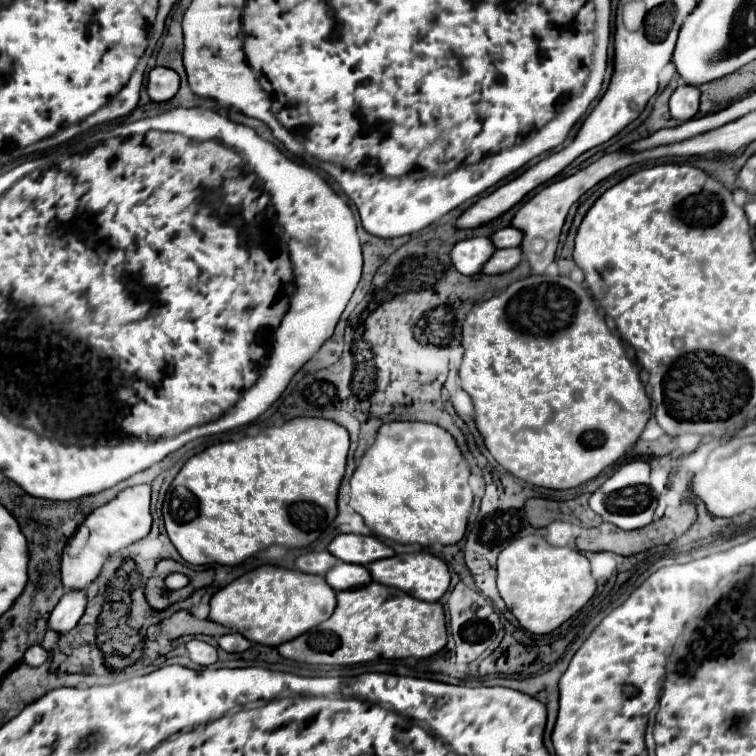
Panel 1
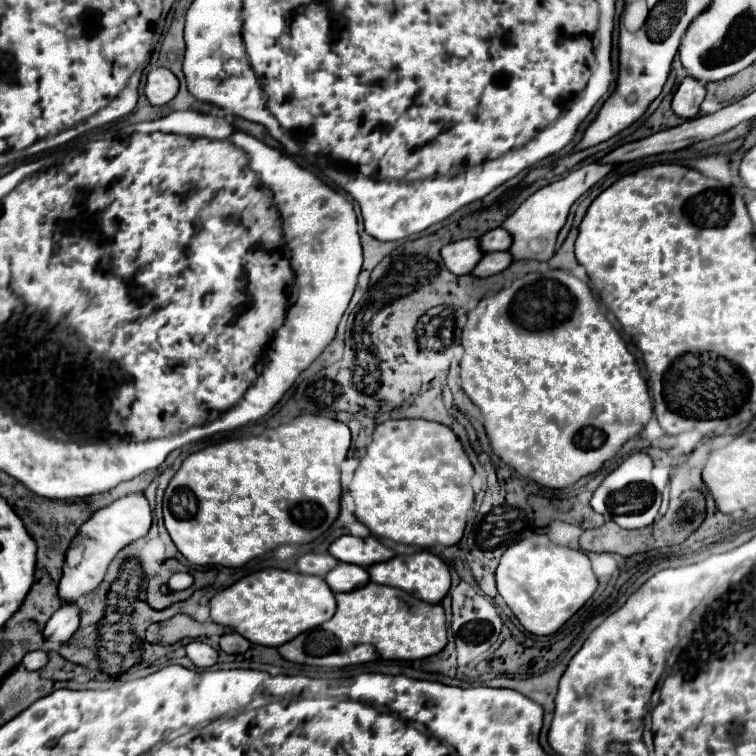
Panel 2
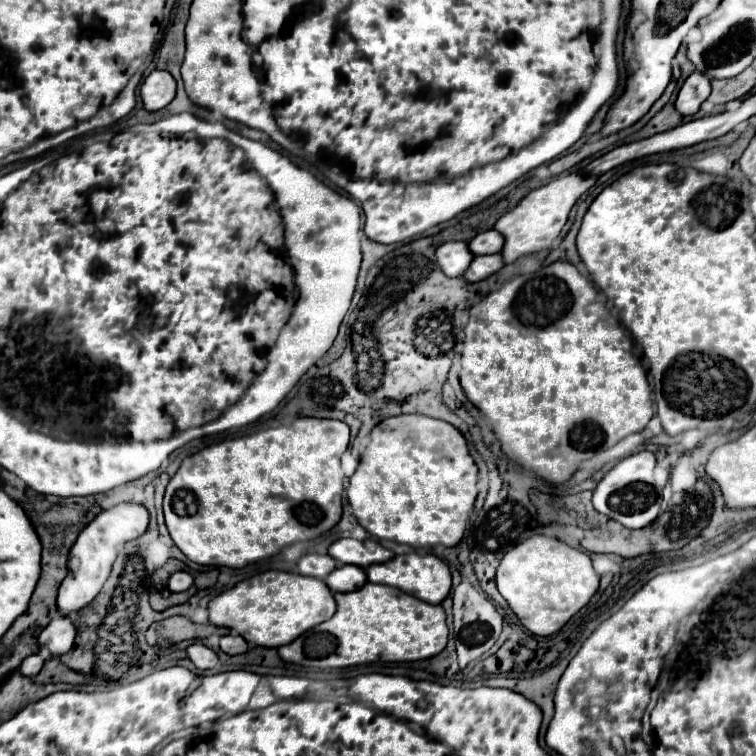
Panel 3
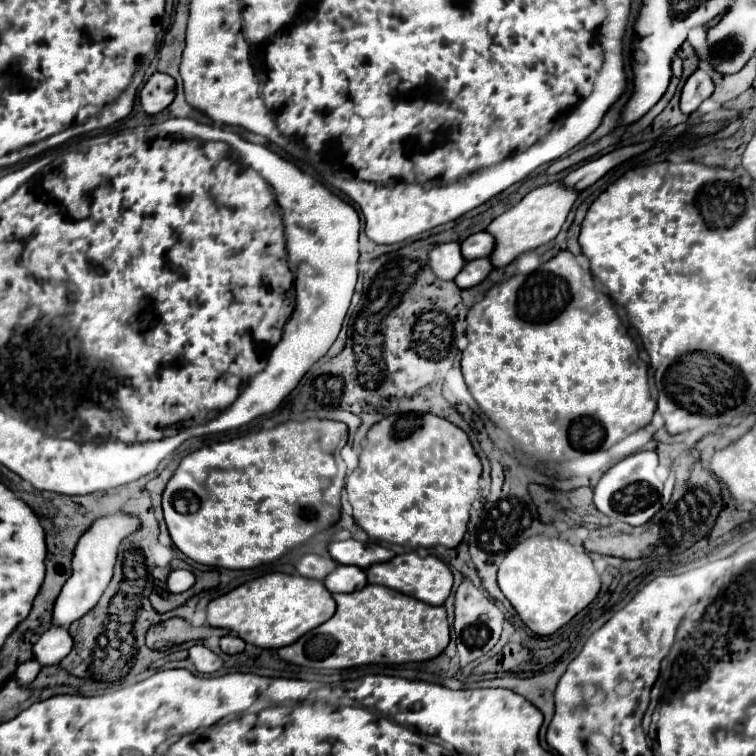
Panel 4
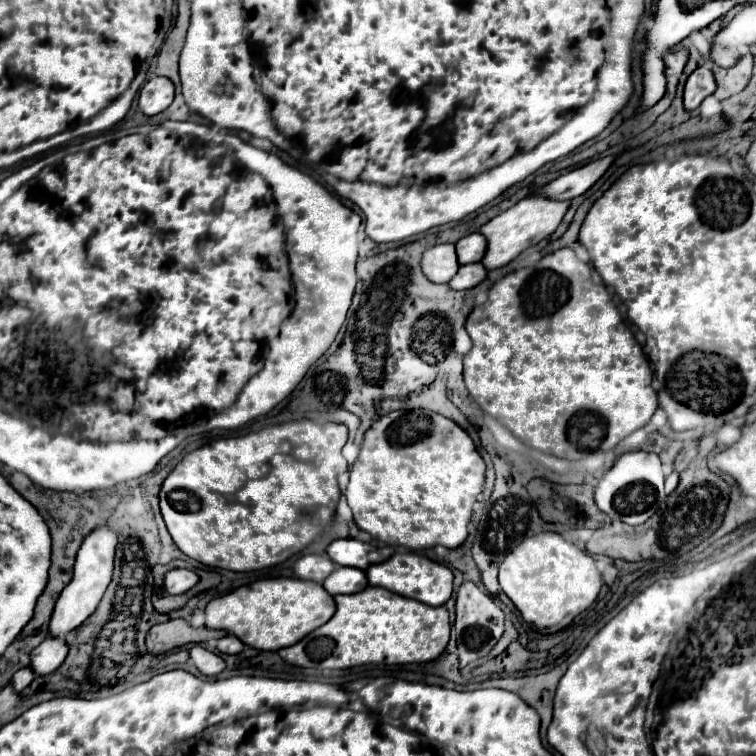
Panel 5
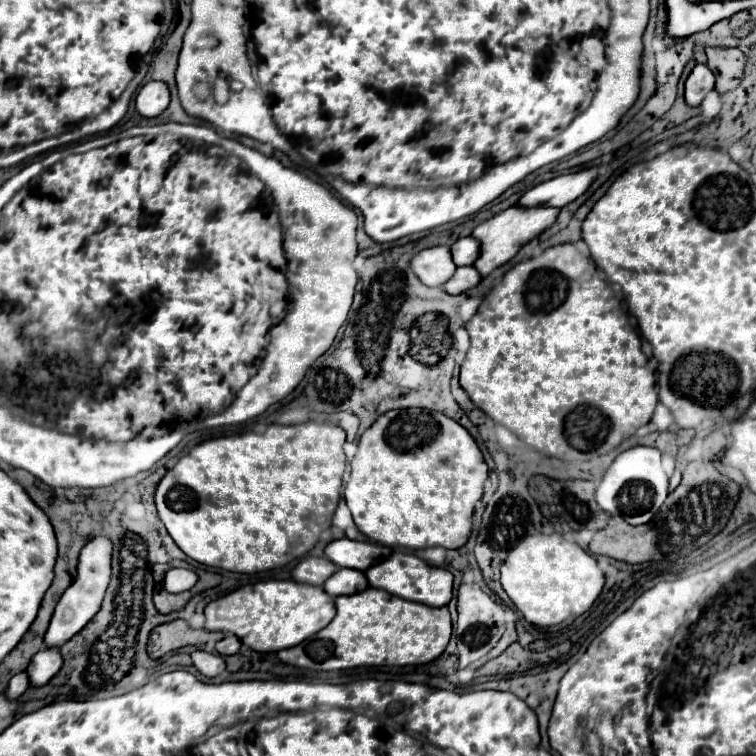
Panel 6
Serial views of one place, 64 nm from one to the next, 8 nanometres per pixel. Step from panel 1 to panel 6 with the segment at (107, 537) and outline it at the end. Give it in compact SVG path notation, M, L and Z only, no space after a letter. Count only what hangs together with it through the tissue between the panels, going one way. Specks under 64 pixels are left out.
M104 536L92 538L80 552L80 562L78 562L78 580L62 594L60 602L56 604L56 610L52 614L48 632L44 636L44 646L46 648L60 648L66 644L72 636L76 636L100 610L104 592L110 582L110 556L112 556L112 542Z

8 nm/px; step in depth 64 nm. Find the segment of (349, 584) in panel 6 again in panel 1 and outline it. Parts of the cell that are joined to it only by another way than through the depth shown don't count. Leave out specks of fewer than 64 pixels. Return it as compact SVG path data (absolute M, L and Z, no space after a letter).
M340 562L336 564L328 574L326 574L326 582L336 590L350 590L350 588L360 588L372 582L370 572L366 566L360 564L346 564Z

